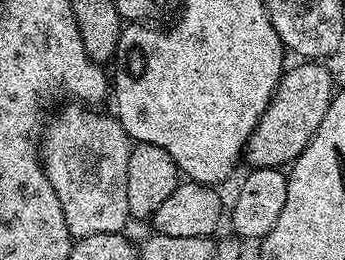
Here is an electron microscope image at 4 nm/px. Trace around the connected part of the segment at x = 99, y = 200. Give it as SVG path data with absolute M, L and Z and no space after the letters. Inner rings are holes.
M82 105L66 107L54 120L47 122L40 139L40 154L46 176L60 197L64 219L68 221L71 236L81 237L96 233L122 233L132 216L128 209L128 157L132 140L113 114L101 115L101 110L87 109Z

